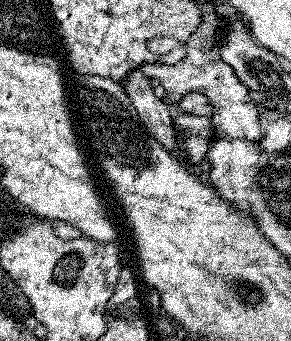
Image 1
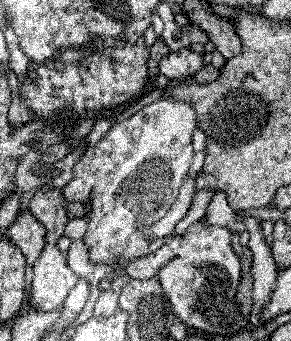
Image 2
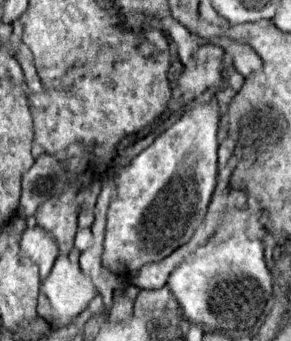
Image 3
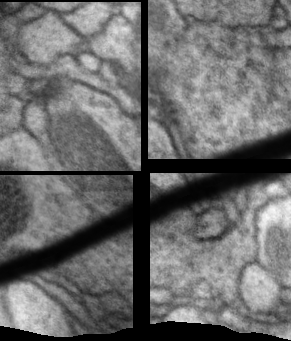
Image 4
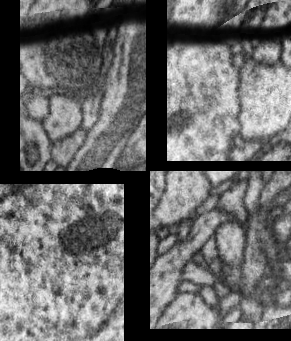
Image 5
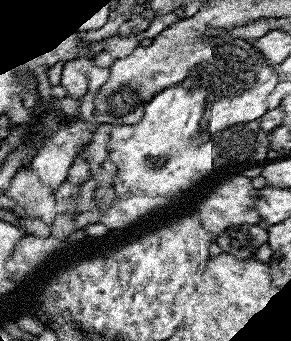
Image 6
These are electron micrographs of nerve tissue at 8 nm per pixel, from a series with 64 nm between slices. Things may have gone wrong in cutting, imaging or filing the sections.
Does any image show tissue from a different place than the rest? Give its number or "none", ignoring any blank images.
1

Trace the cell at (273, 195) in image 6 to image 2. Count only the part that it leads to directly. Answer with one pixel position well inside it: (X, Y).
(26, 232)

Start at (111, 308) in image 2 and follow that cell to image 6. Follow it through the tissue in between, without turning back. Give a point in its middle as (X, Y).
(280, 138)

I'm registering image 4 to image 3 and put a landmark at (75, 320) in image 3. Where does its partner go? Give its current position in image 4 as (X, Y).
(11, 39)

